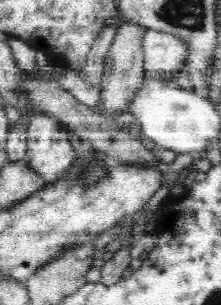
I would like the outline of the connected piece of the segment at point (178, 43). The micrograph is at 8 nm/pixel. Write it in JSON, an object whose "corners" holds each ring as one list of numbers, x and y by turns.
{"corners":[[147,29,142,40,147,73,171,77,190,63,190,47,181,35]]}

